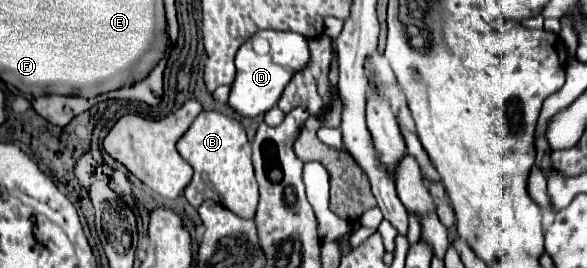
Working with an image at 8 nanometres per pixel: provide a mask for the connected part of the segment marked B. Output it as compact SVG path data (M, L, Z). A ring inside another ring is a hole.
M200 112L188 132L178 140L180 156L192 166L194 176L184 188L186 200L198 208L204 200L216 200L240 218L252 220L258 208L258 182L252 168L252 150L244 128L220 112Z

